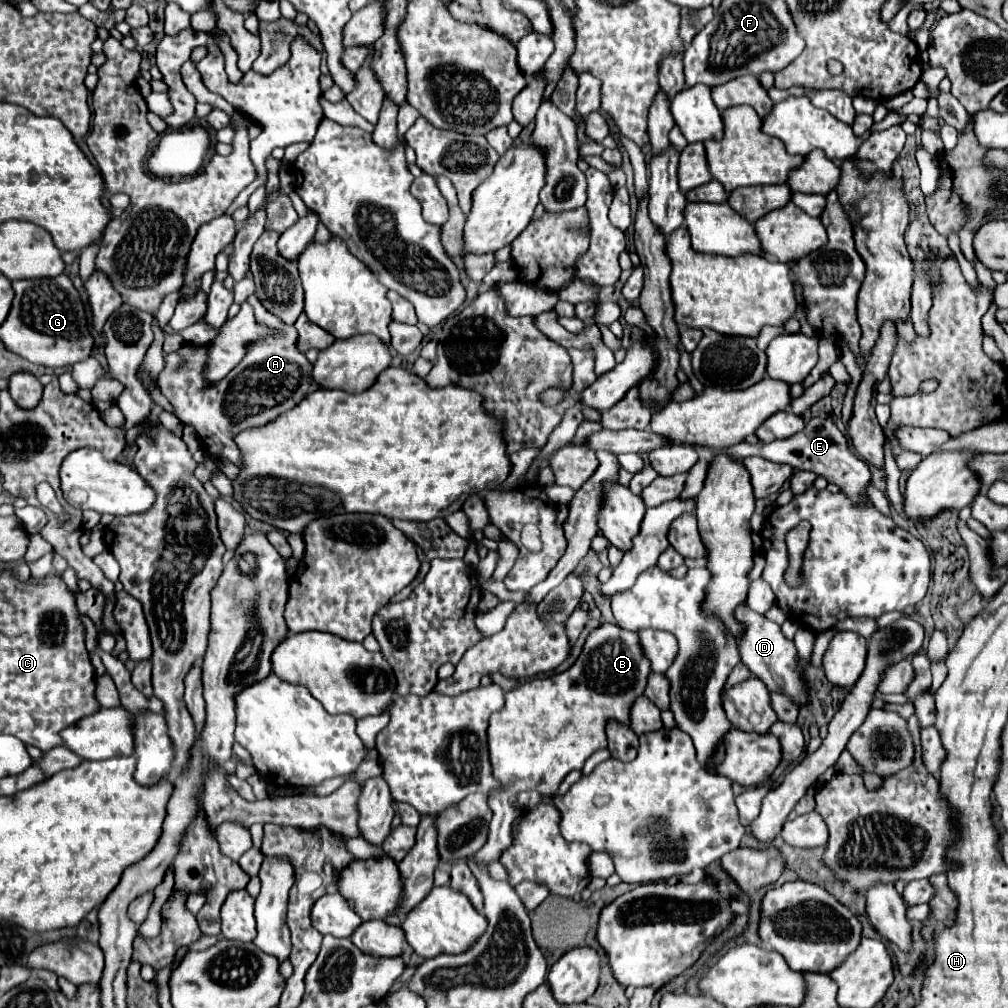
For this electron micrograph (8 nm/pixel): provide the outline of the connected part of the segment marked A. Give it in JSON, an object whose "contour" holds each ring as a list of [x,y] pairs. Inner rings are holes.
{"contour":[[[250,295],[246,299],[254,307],[254,315],[258,317],[260,325],[272,327],[282,331],[282,337],[262,337],[264,341],[254,341],[254,345],[248,345],[246,357],[212,389],[204,389],[202,381],[202,369],[206,363],[206,347],[190,349],[182,347],[176,353],[166,355],[166,369],[158,377],[158,385],[173,406],[180,421],[190,423],[208,457],[214,461],[228,459],[238,469],[242,467],[242,453],[238,445],[234,443],[236,433],[250,429],[250,427],[262,427],[282,413],[294,409],[306,395],[314,393],[318,385],[312,381],[312,365],[308,359],[296,349],[296,329],[290,325],[284,325],[274,315],[270,315],[256,295]],[[186,361],[184,367],[180,363]]]}

